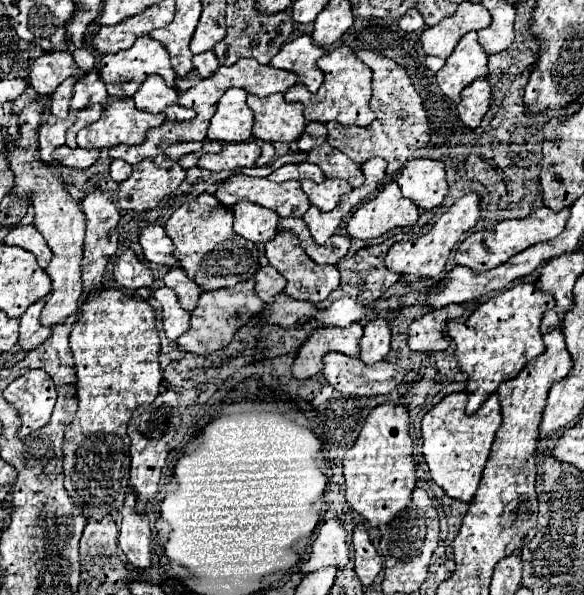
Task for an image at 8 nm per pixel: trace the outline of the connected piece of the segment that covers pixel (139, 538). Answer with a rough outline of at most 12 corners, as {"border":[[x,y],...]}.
{"border":[[135,496],[121,512],[119,546],[129,564],[151,566],[151,530]]}

